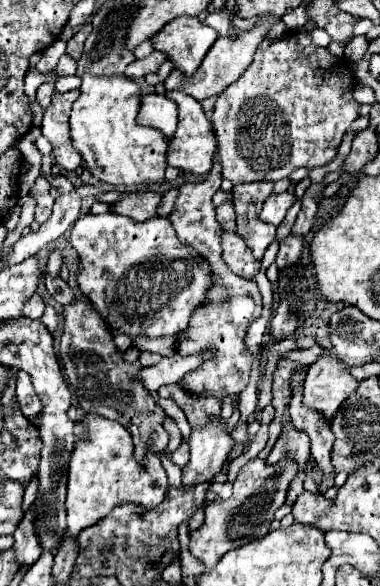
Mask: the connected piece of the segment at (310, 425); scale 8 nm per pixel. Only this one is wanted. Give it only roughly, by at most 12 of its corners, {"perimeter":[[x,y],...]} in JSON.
{"perimeter":[[304,373],[292,377],[290,421],[312,443],[314,463],[332,473],[334,435],[320,413],[302,405]]}

